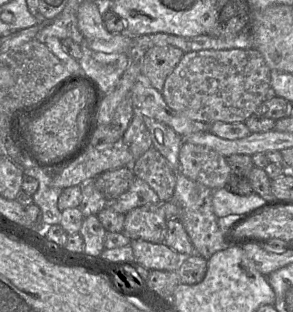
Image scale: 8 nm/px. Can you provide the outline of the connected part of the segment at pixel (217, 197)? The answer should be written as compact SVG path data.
M220 188L212 193L213 211L217 218L232 214L243 215L264 202L265 200L255 192L247 196L239 196L230 193L225 188Z

